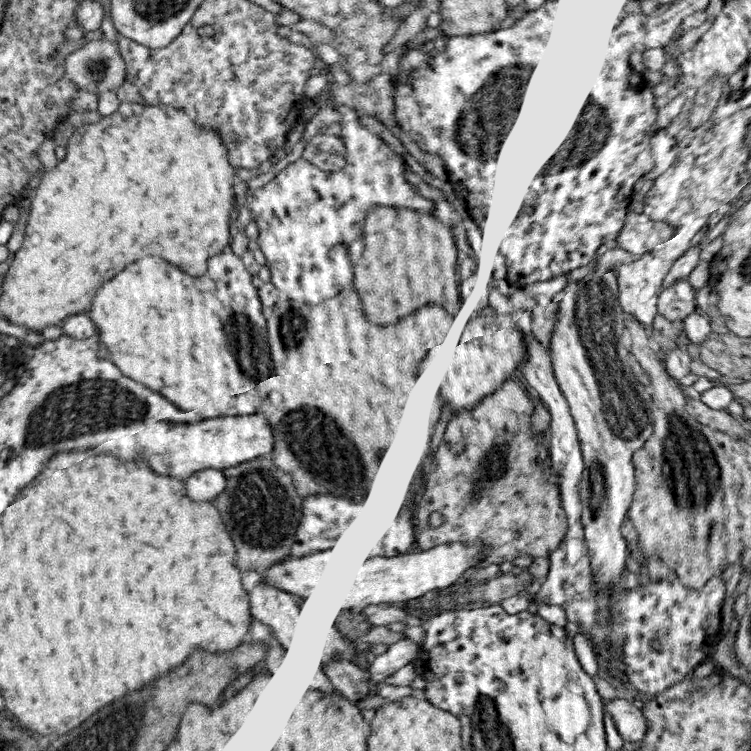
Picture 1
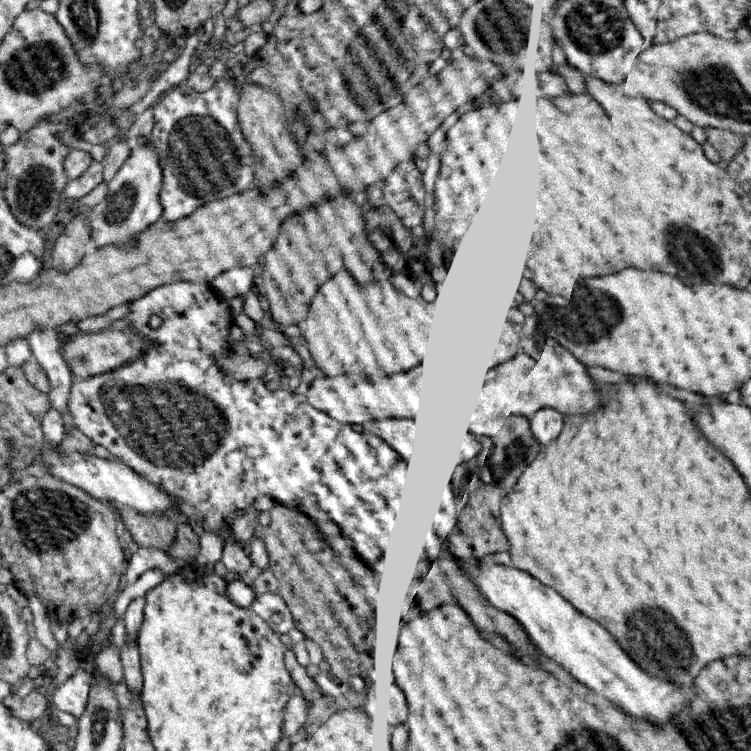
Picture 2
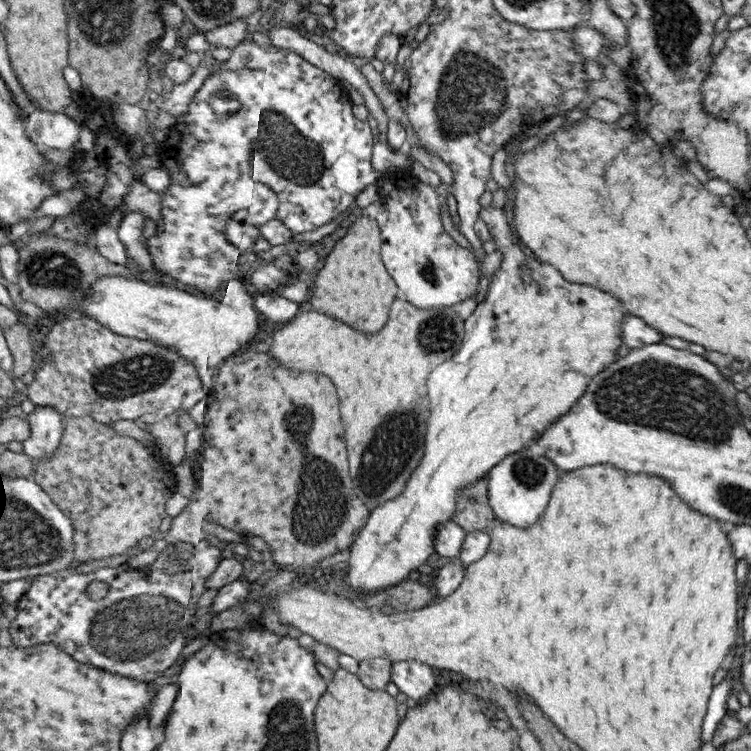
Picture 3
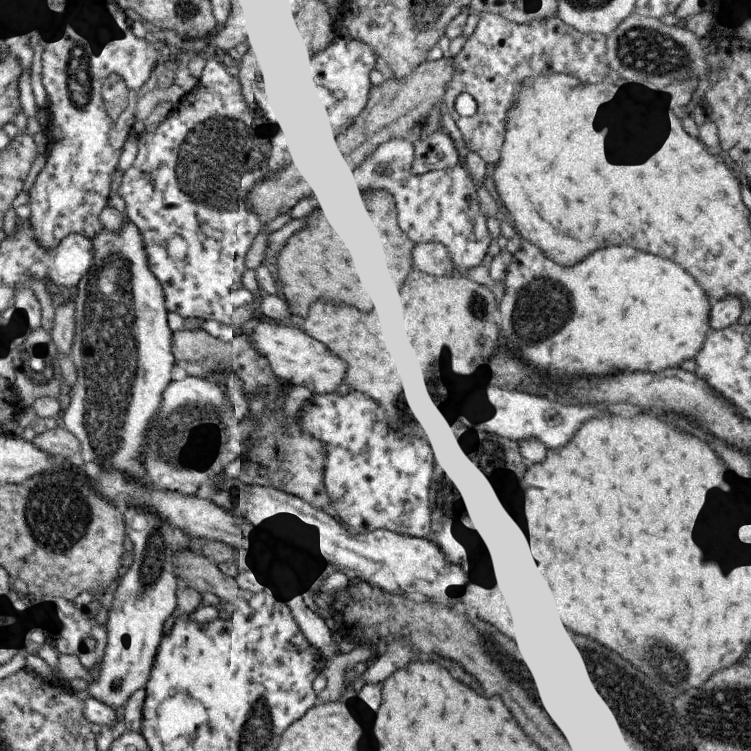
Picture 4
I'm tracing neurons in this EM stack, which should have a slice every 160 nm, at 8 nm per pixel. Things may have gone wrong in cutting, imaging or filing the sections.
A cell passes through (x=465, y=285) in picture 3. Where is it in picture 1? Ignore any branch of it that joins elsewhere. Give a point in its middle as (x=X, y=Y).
(x=303, y=220)

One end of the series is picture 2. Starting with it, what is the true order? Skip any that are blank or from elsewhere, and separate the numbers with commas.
2, 4, 1, 3

